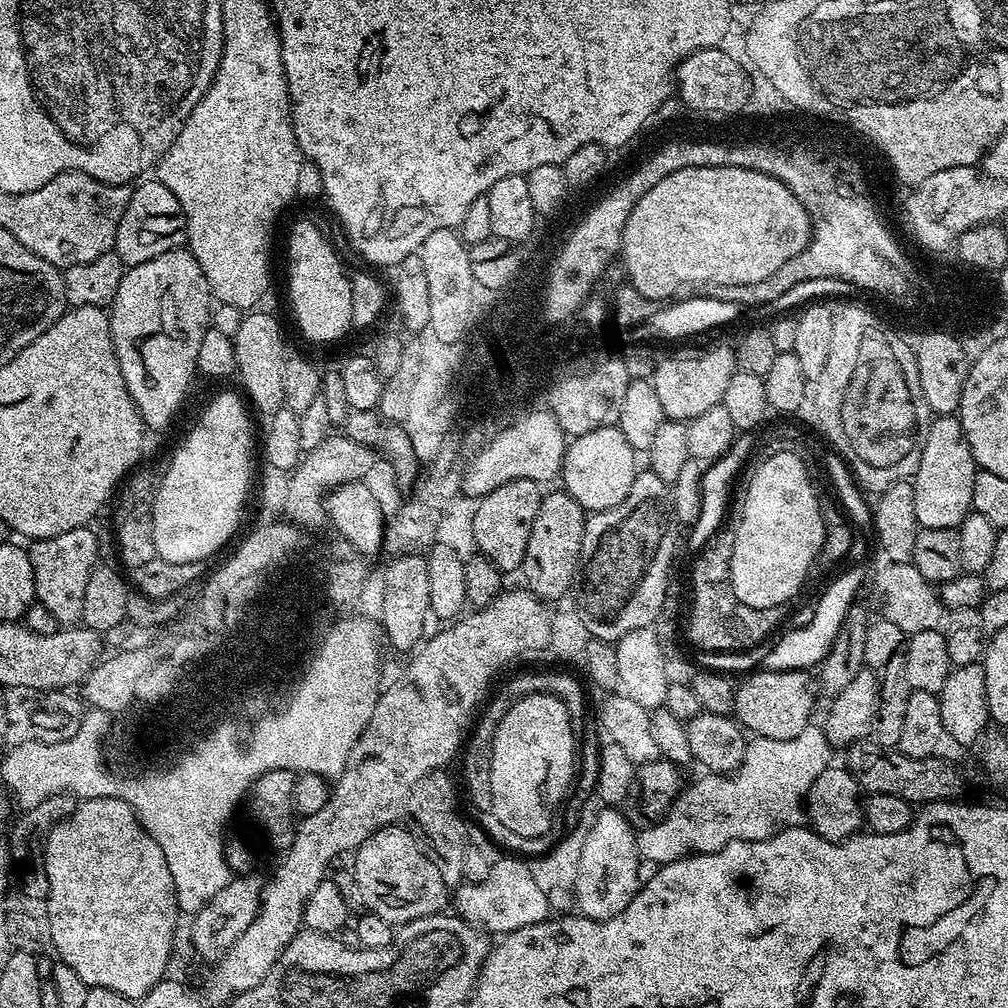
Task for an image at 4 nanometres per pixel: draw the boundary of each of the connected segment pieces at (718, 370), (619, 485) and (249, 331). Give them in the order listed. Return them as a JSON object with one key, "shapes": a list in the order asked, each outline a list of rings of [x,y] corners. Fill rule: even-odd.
{"shapes":[[[[712,344],[709,348],[680,348],[669,356],[660,356],[651,374],[652,385],[658,393],[658,402],[669,420],[685,422],[698,418],[710,406],[722,403],[730,378],[738,371],[733,345]]],[[[619,427],[590,430],[590,434],[575,437],[564,449],[563,491],[568,492],[574,498],[574,502],[578,502],[578,506],[584,508],[585,513],[610,510],[614,506],[618,506],[618,502],[622,502],[626,498],[626,494],[630,494],[630,486],[634,486],[638,475],[636,459],[638,459],[636,449],[630,446],[630,442],[626,442],[626,434],[622,434]]],[[[252,310],[245,315],[242,326],[238,326],[238,334],[232,337],[232,345],[236,372],[240,376],[241,386],[244,387],[243,395],[247,403],[251,407],[253,404],[264,418],[271,418],[279,408],[284,407],[282,366],[286,351],[284,352],[284,332],[280,329],[279,322],[270,313],[260,311]]]]}

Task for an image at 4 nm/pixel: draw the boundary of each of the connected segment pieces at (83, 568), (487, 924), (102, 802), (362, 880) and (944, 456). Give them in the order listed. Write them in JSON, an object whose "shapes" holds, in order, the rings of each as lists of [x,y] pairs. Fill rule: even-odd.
{"shapes":[[[[91,527],[66,530],[54,538],[34,540],[27,545],[30,566],[34,566],[34,590],[36,599],[50,614],[54,614],[57,625],[76,626],[83,621],[84,603],[92,572],[98,566],[100,544],[91,532]]],[[[504,856],[500,861],[497,859],[493,863],[492,873],[482,882],[464,882],[455,889],[454,912],[465,922],[473,924],[485,933],[507,934],[522,926],[549,919],[548,900],[549,893],[543,892],[534,882],[527,863],[523,859],[520,861],[512,856]]],[[[95,797],[92,800],[81,799],[76,805],[76,809],[67,816],[66,819],[61,820],[59,824],[52,827],[52,833],[48,836],[48,841],[44,844],[44,875],[43,879],[48,880],[48,924],[46,920],[46,932],[52,935],[52,944],[56,947],[55,955],[66,966],[70,966],[70,970],[74,970],[78,973],[78,978],[82,978],[82,982],[86,982],[89,988],[105,988],[106,990],[118,990],[118,994],[123,996],[131,996],[133,998],[143,998],[147,992],[150,991],[158,981],[165,979],[166,973],[164,972],[168,968],[168,959],[174,956],[173,940],[175,938],[175,926],[178,921],[178,909],[176,906],[176,891],[174,890],[174,878],[170,878],[170,866],[166,866],[166,857],[162,854],[162,846],[158,846],[158,842],[154,842],[154,838],[149,834],[143,825],[140,824],[139,818],[136,816],[136,812],[132,809],[132,805],[128,804],[125,800],[119,800],[114,797]]],[[[399,823],[388,824],[370,834],[370,838],[356,849],[354,859],[350,869],[357,878],[361,905],[389,924],[408,924],[411,920],[443,913],[447,904],[449,907],[449,885],[444,883],[438,866],[430,862],[419,839],[407,827]]],[[[955,415],[936,416],[926,434],[926,446],[922,446],[922,458],[914,477],[914,514],[921,529],[959,529],[960,523],[972,507],[974,478],[977,474],[976,459],[966,442],[959,419]]]]}

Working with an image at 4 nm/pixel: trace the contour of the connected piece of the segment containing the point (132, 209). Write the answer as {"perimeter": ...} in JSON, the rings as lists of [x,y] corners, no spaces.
{"perimeter":[[[148,179],[137,183],[132,188],[132,197],[126,206],[126,214],[122,214],[122,222],[118,222],[114,251],[126,266],[141,264],[160,252],[179,248],[182,244],[184,211],[178,198],[174,198],[174,194],[170,194],[170,190],[166,190],[166,186],[162,186],[160,180]]]}

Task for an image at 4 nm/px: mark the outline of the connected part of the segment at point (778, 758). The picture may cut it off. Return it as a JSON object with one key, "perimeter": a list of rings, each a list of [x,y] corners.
{"perimeter":[[[809,726],[796,740],[775,740],[765,736],[756,736],[747,741],[744,757],[736,771],[728,774],[704,774],[704,777],[685,791],[682,802],[673,804],[672,811],[658,822],[649,823],[639,829],[636,846],[645,861],[652,866],[669,864],[692,853],[705,851],[706,845],[719,846],[725,843],[726,836],[720,833],[732,831],[739,833],[745,840],[762,840],[765,836],[773,836],[782,828],[794,828],[803,825],[806,820],[806,801],[810,786],[814,786],[814,778],[822,774],[833,763],[834,749],[829,744],[823,727]]]}

